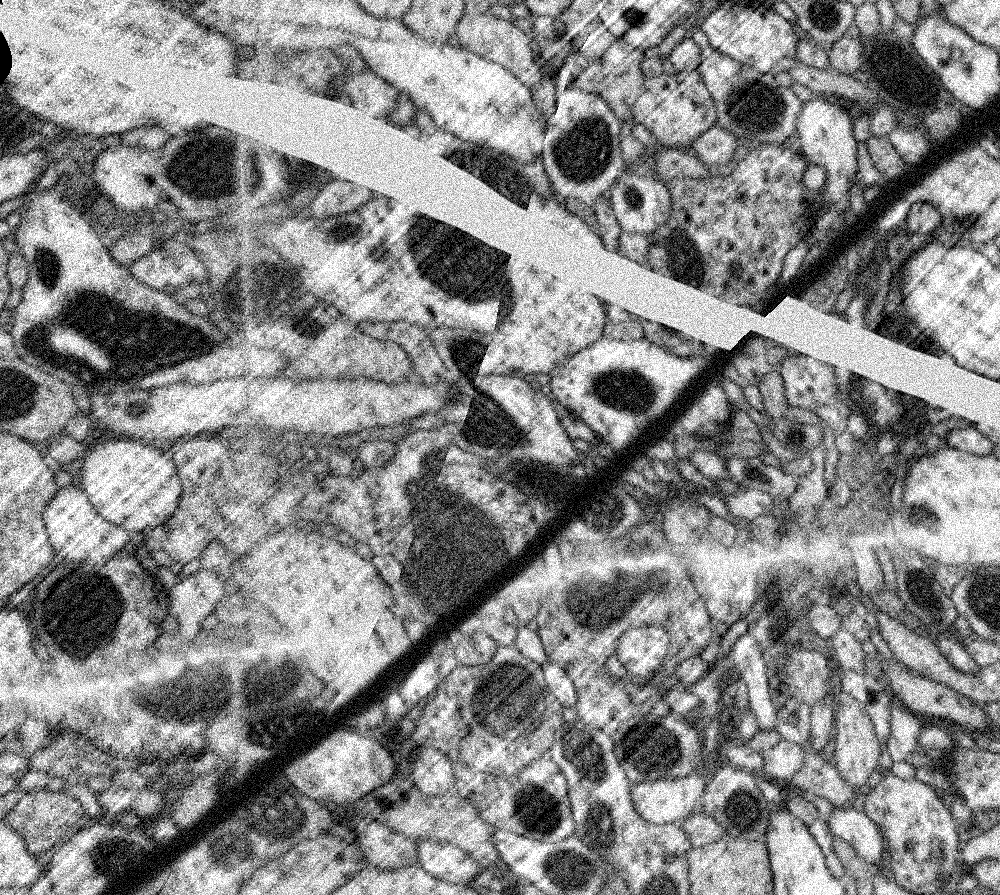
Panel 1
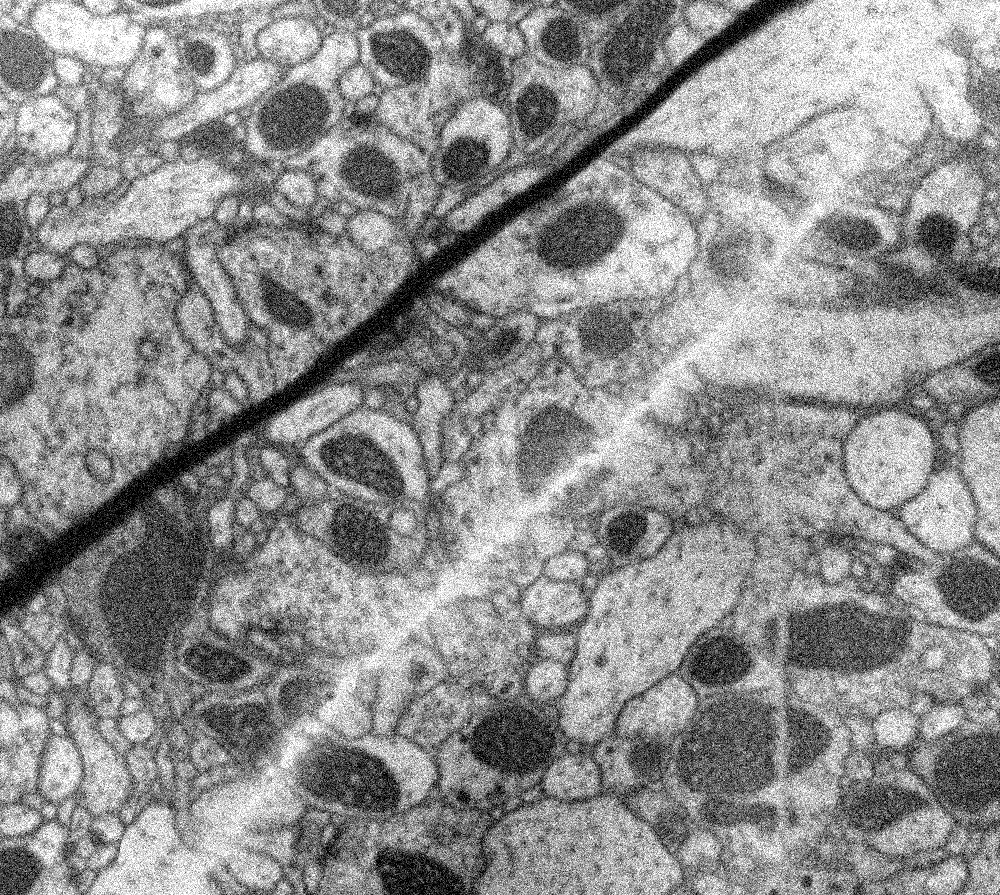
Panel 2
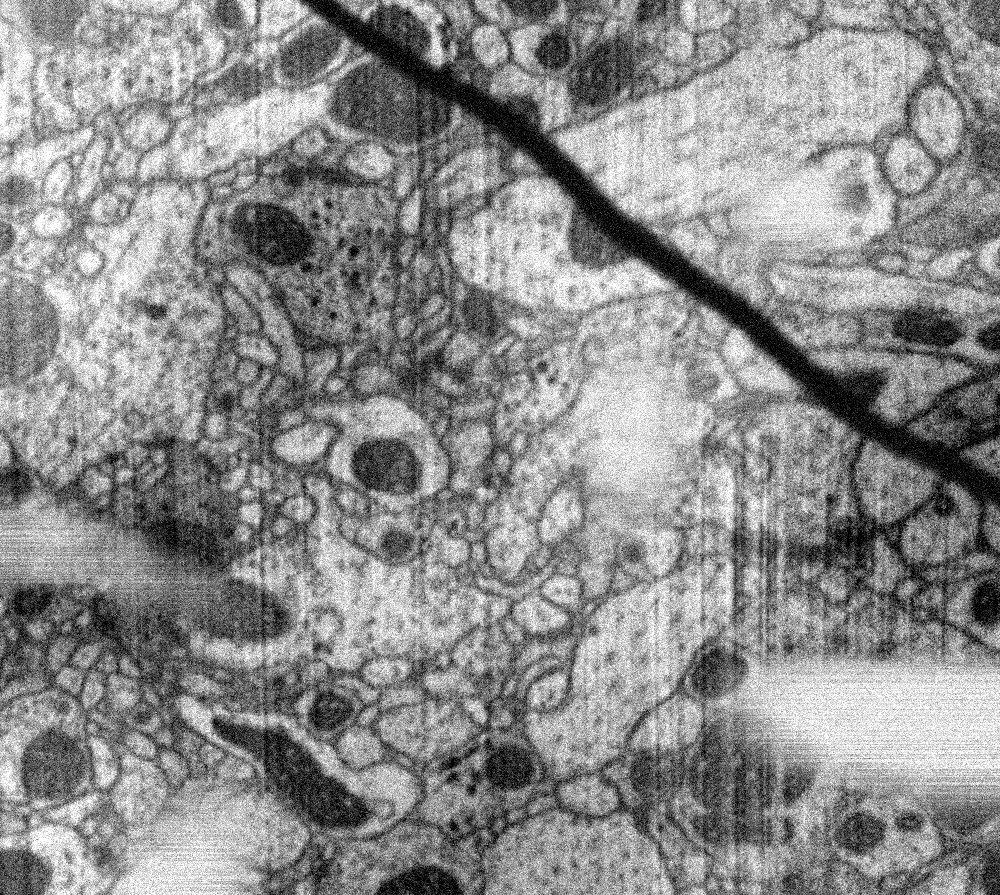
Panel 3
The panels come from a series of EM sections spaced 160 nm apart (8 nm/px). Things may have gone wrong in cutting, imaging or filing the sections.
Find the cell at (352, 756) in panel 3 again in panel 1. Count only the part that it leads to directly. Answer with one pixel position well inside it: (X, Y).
(660, 802)

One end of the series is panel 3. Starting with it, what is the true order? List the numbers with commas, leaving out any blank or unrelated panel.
3, 2, 1

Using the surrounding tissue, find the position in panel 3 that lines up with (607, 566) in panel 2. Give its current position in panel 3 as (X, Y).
(607, 589)

